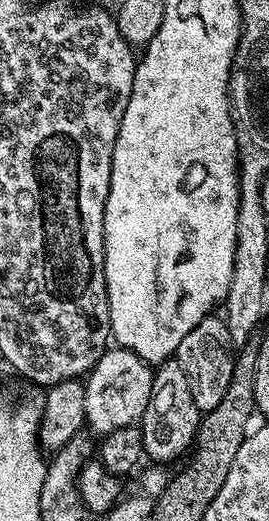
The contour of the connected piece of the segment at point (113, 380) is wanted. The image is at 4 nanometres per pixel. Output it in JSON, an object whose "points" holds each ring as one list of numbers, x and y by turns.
{"points":[[122,348,106,350,85,378,83,416,86,429,92,435,106,436,117,428,136,425,142,419,151,399,152,384,152,367,145,360,141,360,141,356]]}

